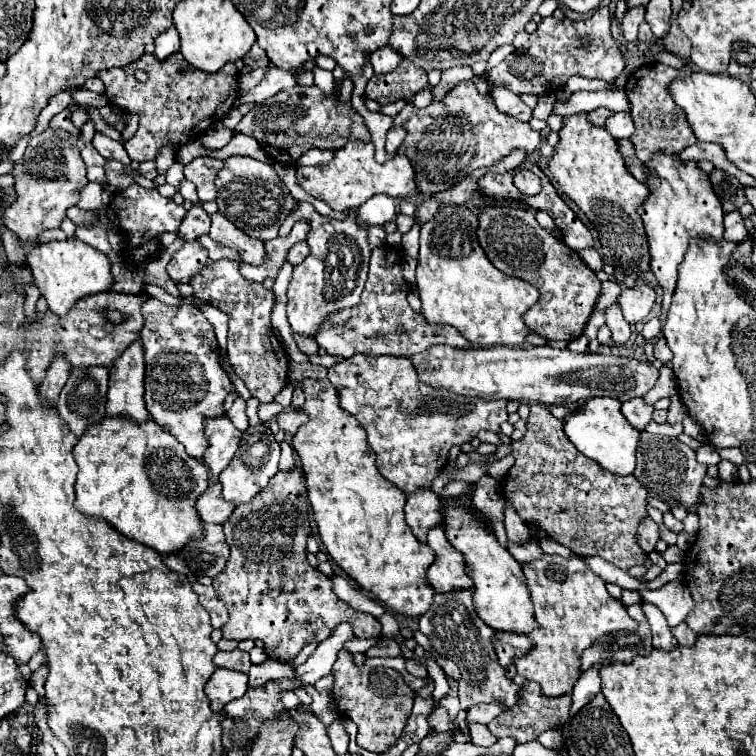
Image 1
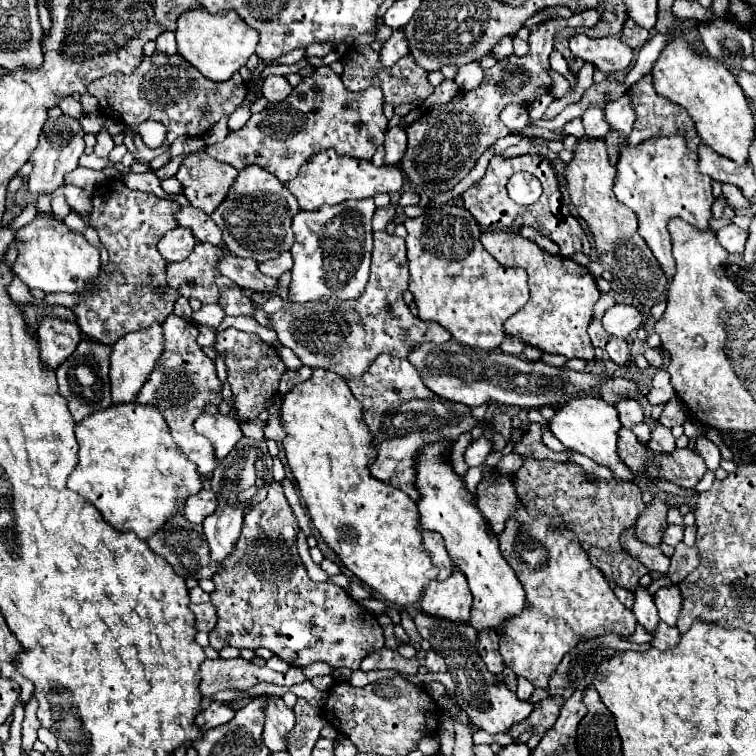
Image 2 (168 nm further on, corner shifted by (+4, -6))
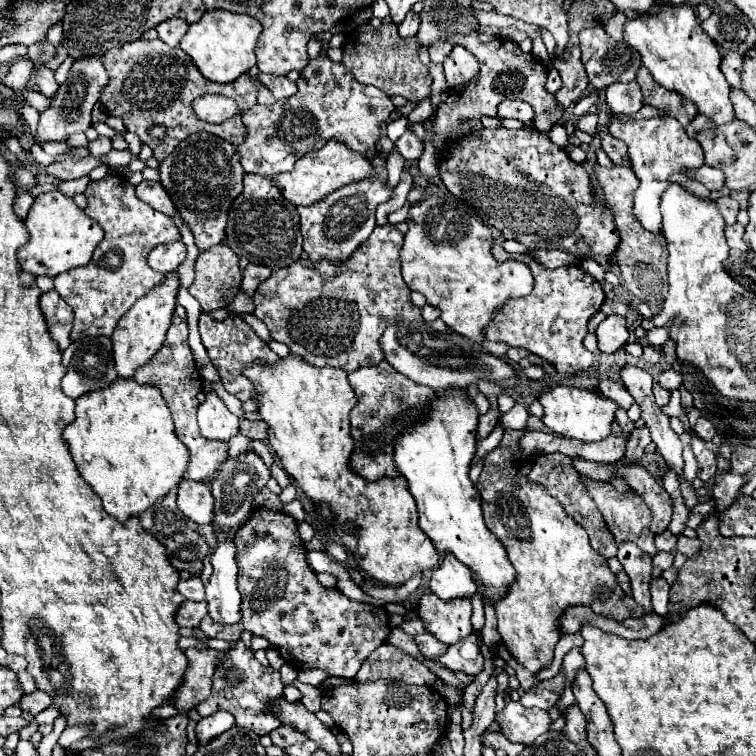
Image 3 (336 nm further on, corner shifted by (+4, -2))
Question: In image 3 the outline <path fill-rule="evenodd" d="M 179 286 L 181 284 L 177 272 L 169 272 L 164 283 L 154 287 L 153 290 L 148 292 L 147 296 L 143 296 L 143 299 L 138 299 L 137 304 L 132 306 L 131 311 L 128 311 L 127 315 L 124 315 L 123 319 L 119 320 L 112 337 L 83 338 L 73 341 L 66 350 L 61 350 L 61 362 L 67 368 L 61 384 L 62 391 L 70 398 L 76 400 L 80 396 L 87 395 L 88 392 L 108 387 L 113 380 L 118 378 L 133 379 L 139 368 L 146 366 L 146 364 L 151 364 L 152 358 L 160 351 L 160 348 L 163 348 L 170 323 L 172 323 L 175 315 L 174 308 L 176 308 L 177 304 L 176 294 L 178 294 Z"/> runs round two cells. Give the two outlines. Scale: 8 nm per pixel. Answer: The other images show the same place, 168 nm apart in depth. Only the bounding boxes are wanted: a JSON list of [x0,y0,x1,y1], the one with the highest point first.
[[111,271,180,379],[61,337,118,400]]

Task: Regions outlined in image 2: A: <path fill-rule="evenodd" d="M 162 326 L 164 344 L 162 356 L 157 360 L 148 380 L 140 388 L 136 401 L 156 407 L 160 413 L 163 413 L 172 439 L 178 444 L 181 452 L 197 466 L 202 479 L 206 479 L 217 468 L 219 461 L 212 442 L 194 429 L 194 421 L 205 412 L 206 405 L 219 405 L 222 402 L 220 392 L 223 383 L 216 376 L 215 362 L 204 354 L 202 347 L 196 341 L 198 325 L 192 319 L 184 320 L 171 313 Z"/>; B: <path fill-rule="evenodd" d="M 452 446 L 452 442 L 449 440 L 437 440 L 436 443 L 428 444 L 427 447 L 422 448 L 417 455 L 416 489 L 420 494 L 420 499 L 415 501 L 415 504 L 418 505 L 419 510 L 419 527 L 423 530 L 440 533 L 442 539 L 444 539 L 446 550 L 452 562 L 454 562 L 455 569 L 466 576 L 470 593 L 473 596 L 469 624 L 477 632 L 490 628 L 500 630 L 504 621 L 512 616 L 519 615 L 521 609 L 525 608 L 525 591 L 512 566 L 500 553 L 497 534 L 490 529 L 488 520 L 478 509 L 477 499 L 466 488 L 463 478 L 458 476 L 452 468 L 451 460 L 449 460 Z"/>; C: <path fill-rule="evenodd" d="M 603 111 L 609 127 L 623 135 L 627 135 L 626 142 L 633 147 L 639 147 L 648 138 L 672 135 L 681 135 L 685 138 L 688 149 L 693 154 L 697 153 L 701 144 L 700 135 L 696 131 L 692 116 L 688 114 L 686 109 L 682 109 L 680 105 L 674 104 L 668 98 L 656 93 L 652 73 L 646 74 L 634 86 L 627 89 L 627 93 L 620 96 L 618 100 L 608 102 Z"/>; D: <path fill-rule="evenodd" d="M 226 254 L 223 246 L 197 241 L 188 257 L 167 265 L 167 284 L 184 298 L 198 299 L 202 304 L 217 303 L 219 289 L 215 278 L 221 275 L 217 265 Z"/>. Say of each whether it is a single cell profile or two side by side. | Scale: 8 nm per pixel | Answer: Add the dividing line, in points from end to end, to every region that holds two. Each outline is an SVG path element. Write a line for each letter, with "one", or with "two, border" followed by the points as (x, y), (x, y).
A: one
B: one
C: two, border (627, 93), (635, 114), (629, 135)
D: one

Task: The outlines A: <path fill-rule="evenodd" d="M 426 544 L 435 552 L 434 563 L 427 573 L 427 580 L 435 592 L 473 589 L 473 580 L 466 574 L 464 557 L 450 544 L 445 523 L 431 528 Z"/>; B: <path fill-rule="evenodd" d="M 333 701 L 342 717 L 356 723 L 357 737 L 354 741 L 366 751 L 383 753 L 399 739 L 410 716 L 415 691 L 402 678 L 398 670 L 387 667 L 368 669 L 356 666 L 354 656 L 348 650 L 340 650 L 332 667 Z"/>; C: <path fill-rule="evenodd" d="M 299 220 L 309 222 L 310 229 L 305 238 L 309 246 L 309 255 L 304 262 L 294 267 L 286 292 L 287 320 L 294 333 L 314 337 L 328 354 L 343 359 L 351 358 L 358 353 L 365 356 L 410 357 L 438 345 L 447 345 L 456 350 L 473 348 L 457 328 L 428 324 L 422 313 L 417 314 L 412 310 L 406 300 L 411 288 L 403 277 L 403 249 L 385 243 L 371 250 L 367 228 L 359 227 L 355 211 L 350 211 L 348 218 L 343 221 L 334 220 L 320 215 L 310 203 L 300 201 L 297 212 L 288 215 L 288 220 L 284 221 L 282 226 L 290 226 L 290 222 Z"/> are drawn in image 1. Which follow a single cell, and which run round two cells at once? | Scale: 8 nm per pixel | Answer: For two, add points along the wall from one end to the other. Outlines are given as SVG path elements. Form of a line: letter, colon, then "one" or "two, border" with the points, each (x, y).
A: one
B: one
C: two, border (371, 250), (368, 273), (359, 301), (351, 307), (332, 312), (319, 326), (314, 337)

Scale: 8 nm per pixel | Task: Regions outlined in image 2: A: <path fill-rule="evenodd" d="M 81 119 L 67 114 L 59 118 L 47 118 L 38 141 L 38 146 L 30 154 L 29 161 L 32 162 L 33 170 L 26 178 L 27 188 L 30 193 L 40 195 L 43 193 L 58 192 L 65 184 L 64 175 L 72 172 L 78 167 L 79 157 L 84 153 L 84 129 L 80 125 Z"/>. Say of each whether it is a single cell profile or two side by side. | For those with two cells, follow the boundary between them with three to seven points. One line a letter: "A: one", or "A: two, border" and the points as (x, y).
A: one

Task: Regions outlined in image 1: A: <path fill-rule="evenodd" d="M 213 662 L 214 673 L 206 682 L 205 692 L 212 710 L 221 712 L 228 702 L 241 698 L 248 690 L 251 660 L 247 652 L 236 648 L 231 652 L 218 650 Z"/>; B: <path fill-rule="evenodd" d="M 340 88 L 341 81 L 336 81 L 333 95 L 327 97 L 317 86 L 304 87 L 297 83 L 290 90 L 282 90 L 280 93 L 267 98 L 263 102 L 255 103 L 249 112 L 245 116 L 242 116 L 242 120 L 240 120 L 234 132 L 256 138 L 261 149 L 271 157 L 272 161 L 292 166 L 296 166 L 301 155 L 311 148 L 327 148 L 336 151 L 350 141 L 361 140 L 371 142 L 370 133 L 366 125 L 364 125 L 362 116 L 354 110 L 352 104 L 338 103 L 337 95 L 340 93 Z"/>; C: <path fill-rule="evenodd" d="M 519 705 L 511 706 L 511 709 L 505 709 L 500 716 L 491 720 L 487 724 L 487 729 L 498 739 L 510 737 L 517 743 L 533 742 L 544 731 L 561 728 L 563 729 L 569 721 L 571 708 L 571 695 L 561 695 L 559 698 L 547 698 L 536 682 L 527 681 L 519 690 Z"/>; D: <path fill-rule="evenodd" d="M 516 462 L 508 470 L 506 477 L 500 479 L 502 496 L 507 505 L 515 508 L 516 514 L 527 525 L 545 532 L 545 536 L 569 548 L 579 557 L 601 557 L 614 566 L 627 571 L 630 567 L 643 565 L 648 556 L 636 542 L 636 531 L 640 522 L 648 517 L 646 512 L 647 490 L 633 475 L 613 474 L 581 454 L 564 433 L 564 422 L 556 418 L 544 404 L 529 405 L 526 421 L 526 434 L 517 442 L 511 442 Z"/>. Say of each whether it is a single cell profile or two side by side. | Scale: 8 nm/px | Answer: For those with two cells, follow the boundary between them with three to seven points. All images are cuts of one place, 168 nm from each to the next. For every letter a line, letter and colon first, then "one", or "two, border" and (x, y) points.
A: two, border (215, 667), (222, 666), (246, 673)
B: one
C: one
D: one

